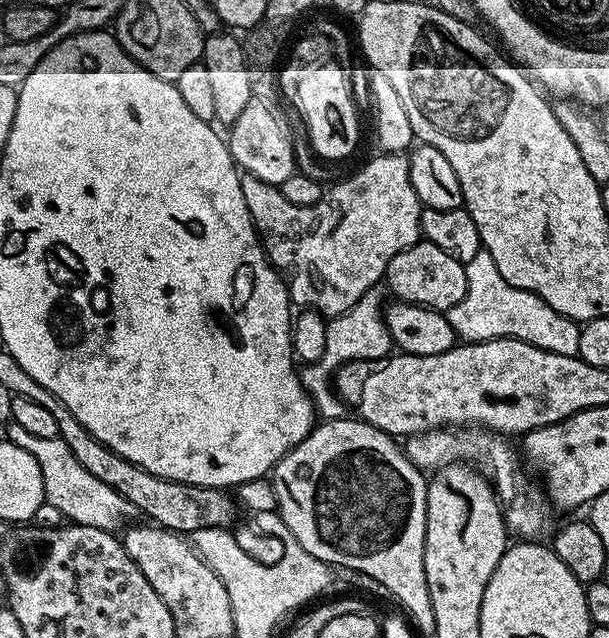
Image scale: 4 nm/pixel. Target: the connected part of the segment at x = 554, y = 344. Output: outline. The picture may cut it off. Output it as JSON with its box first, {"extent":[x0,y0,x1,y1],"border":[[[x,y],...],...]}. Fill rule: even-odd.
{"extent":[446,248,581,355],"border":[[[482,248],[474,260],[465,262],[464,271],[466,296],[454,308],[446,311],[457,339],[485,342],[491,338],[520,338],[546,352],[578,355],[581,323],[554,312],[554,308],[550,308],[550,304],[538,296],[514,288],[514,284],[502,280],[502,272],[498,272],[498,264],[494,264],[494,256],[490,256],[488,250]]]}

